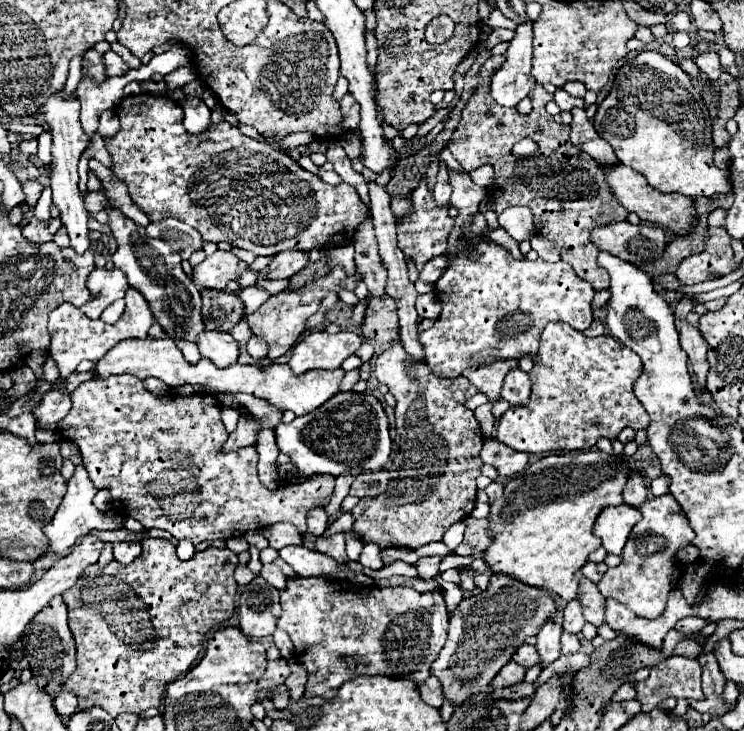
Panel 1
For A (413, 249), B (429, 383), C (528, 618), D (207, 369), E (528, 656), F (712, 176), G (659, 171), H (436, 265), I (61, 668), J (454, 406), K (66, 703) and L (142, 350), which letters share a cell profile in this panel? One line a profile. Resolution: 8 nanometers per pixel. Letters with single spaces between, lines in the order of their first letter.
A
B J
C
D L
E
F G
H
I
K

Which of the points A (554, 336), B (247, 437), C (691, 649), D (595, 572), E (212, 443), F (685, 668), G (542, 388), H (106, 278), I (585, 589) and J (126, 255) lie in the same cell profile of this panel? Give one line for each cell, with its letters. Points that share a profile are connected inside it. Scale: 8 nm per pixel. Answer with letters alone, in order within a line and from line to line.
A G
B
C
D
E
F
H
I
J

